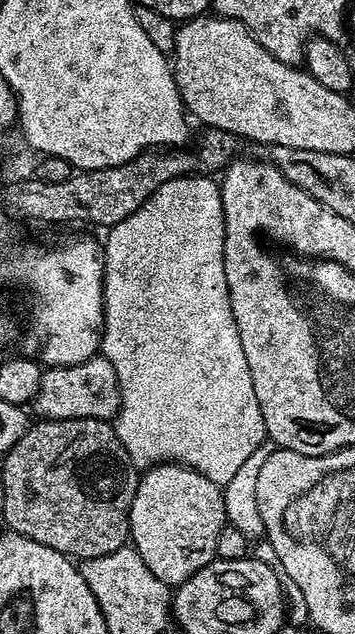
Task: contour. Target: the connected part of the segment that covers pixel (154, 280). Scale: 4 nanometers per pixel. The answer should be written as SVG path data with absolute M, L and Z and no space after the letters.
M186 176L172 178L161 185L152 196L131 216L108 227L109 234L103 241L105 263L105 325L101 332L100 353L111 364L121 390L119 409L115 415L115 429L126 455L134 467L148 468L172 460L174 463L197 470L207 480L222 488L245 466L245 461L257 450L261 441L266 441L265 425L255 400L255 388L251 380L251 368L247 368L247 356L243 356L243 344L239 340L239 328L231 312L231 296L227 288L227 272L223 264L223 240L225 239L225 213L221 203L221 188L209 178Z

